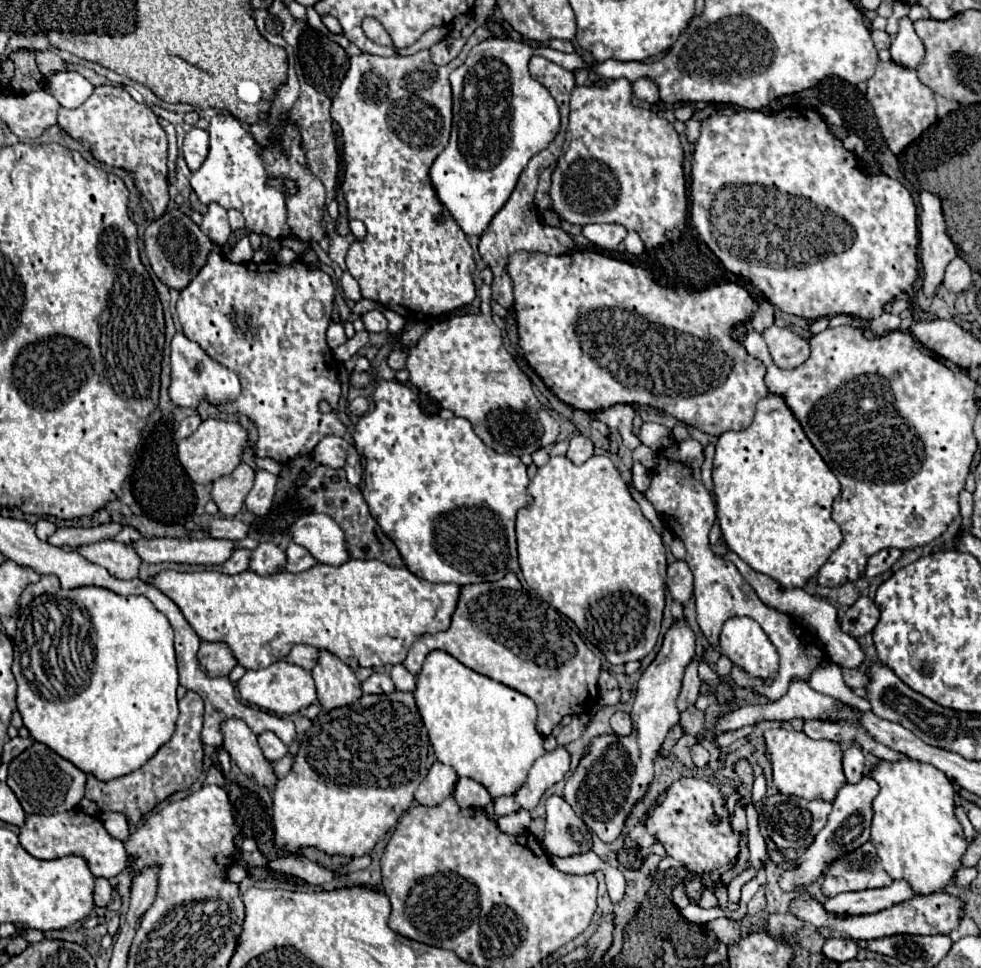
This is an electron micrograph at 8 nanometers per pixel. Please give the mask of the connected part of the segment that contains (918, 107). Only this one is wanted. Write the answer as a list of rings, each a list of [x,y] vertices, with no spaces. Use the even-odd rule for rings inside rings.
[[[878,61],[876,73],[868,81],[866,97],[874,109],[888,149],[894,155],[900,155],[904,147],[908,147],[916,137],[922,135],[922,131],[926,131],[936,121],[936,101],[932,89],[920,83],[916,71],[908,71],[894,61]]]

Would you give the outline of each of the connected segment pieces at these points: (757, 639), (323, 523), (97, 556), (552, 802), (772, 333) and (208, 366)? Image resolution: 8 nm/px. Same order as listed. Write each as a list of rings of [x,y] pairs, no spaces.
[[[730,617],[722,625],[718,651],[750,677],[764,679],[778,673],[778,651],[752,617]]]
[[[326,513],[302,515],[292,525],[294,543],[308,547],[318,563],[342,565],[350,559],[348,543],[342,527]]]
[[[100,541],[100,543],[76,547],[76,551],[84,555],[84,559],[88,559],[90,563],[108,569],[108,573],[114,575],[116,579],[136,579],[138,577],[138,567],[142,559],[126,543]]]
[[[550,795],[546,799],[546,837],[544,847],[558,857],[582,853],[590,849],[592,833],[584,825],[584,821],[568,807],[568,803]]]
[[[772,325],[762,337],[770,349],[772,361],[780,369],[794,369],[804,363],[804,359],[808,359],[808,339],[794,335],[790,329]]]
[[[176,333],[172,339],[172,383],[170,383],[170,397],[180,407],[196,409],[202,401],[210,405],[222,405],[234,401],[240,395],[240,381],[236,373],[218,361],[214,361],[198,343],[186,339],[182,333]]]

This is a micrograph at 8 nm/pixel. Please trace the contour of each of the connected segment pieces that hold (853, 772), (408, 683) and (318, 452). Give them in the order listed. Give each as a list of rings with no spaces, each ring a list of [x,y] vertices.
[[[850,745],[844,749],[844,775],[850,783],[858,783],[860,775],[864,773],[864,753],[858,745]]]
[[[394,665],[390,675],[392,675],[392,681],[394,681],[398,691],[410,691],[412,693],[416,689],[416,677],[410,671],[406,671],[404,665]]]
[[[328,435],[328,437],[324,437],[324,439],[316,445],[312,457],[314,457],[318,463],[326,465],[326,467],[340,469],[340,467],[344,467],[348,445],[350,445],[350,443],[348,443],[344,437]]]

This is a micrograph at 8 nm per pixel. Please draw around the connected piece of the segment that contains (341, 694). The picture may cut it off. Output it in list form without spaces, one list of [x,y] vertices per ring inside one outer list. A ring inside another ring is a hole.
[[[320,651],[320,659],[312,669],[312,679],[318,693],[318,703],[324,711],[352,705],[362,697],[360,681],[354,671],[328,651]]]

